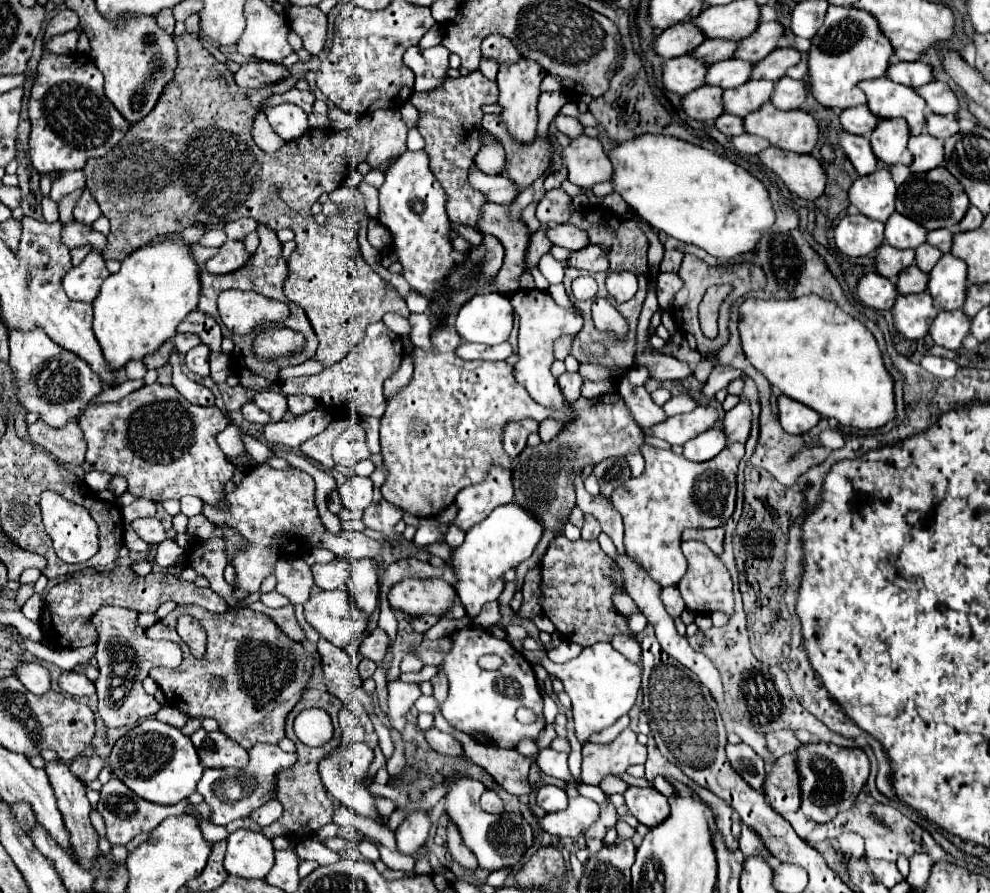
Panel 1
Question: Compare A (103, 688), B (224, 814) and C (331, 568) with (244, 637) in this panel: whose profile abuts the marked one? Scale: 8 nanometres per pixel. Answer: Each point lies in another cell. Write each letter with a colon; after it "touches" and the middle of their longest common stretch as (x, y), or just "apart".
A: touches (166, 640)
B: touches (263, 742)
C: apart

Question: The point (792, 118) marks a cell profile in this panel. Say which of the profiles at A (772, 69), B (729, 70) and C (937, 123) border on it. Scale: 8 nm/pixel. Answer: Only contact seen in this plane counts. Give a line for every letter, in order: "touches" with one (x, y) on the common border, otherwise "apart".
A: apart
B: apart
C: apart

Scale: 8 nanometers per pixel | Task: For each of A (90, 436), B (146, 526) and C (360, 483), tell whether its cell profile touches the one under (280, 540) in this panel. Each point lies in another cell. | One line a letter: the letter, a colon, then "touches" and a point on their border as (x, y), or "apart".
A: touches (219, 507)
B: apart
C: apart

